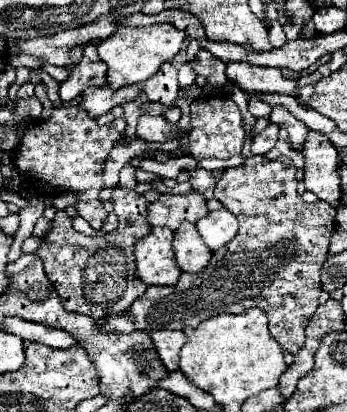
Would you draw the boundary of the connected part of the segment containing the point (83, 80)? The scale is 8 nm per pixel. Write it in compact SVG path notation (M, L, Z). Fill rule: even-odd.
M83 58L75 66L73 74L69 74L69 78L61 84L61 88L59 88L61 100L77 98L77 94L81 94L87 86L103 86L105 72L107 72L105 62L91 62L87 58Z

